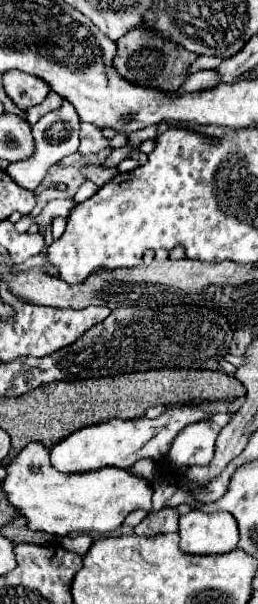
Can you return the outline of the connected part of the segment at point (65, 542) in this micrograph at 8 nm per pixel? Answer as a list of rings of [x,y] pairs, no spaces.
[[[81,533],[81,535],[73,535],[73,537],[61,537],[59,543],[61,543],[61,547],[83,557],[89,551],[89,547],[93,545],[93,537],[87,535],[87,533]]]

